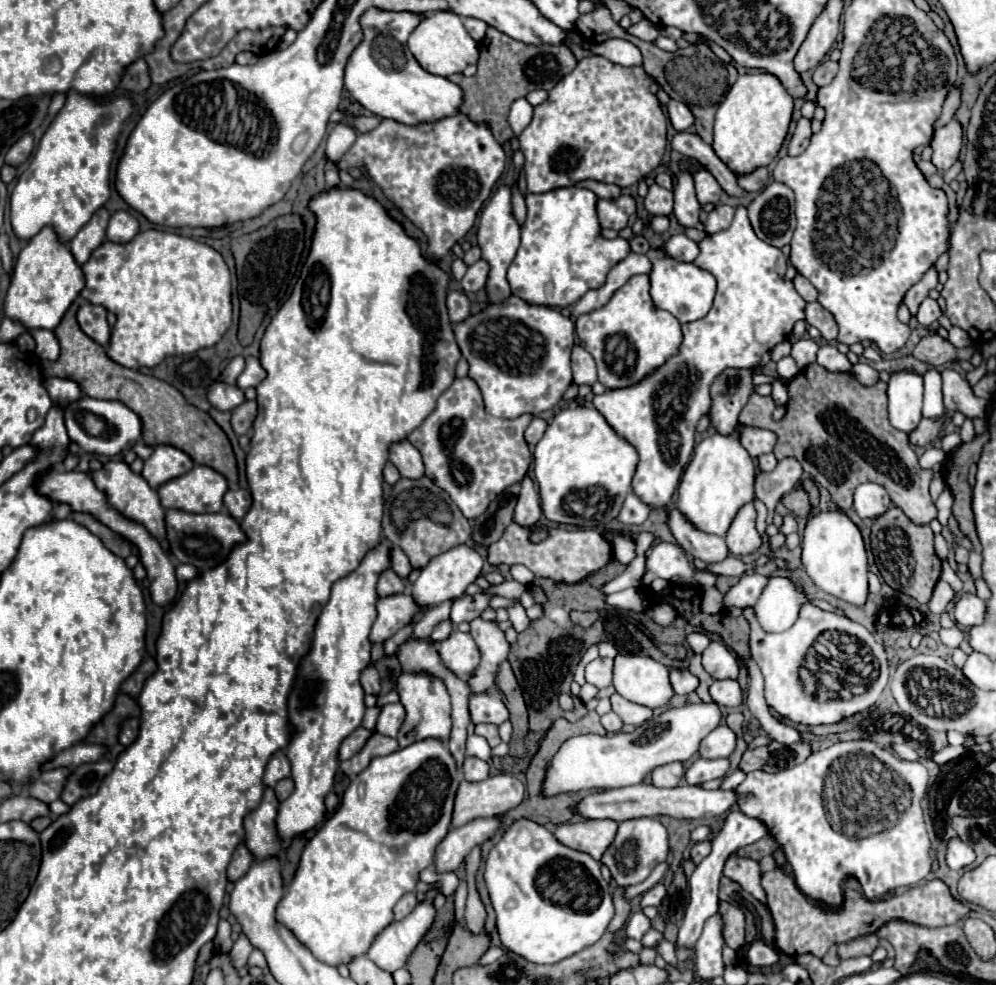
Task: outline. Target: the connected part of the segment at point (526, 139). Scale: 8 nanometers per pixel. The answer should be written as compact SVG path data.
M590 55L578 61L576 69L568 73L548 93L548 99L534 109L530 125L520 133L520 149L526 157L524 171L528 193L546 193L558 187L572 187L580 181L592 179L630 187L642 177L658 169L666 153L666 117L660 109L658 97L650 91L654 79L642 65L622 67L602 55Z

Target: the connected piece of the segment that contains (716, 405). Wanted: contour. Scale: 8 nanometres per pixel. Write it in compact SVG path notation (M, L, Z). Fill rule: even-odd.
M726 369L718 381L710 387L712 393L712 425L718 433L732 433L738 425L738 415L748 403L750 395L756 391L750 371L744 369Z

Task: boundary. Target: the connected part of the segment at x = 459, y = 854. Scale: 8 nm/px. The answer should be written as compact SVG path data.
M494 815L478 817L458 829L450 829L436 849L436 869L442 873L454 871L476 845L482 845L500 829L500 823L500 815Z

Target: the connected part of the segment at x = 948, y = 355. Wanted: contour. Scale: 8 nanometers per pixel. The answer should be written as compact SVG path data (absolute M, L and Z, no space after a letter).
M932 333L928 337L922 337L920 343L914 349L914 357L920 361L930 363L932 367L944 365L948 361L960 361L960 359L968 359L972 353L972 347L968 349L958 349L954 347L948 339L940 337L938 333Z

